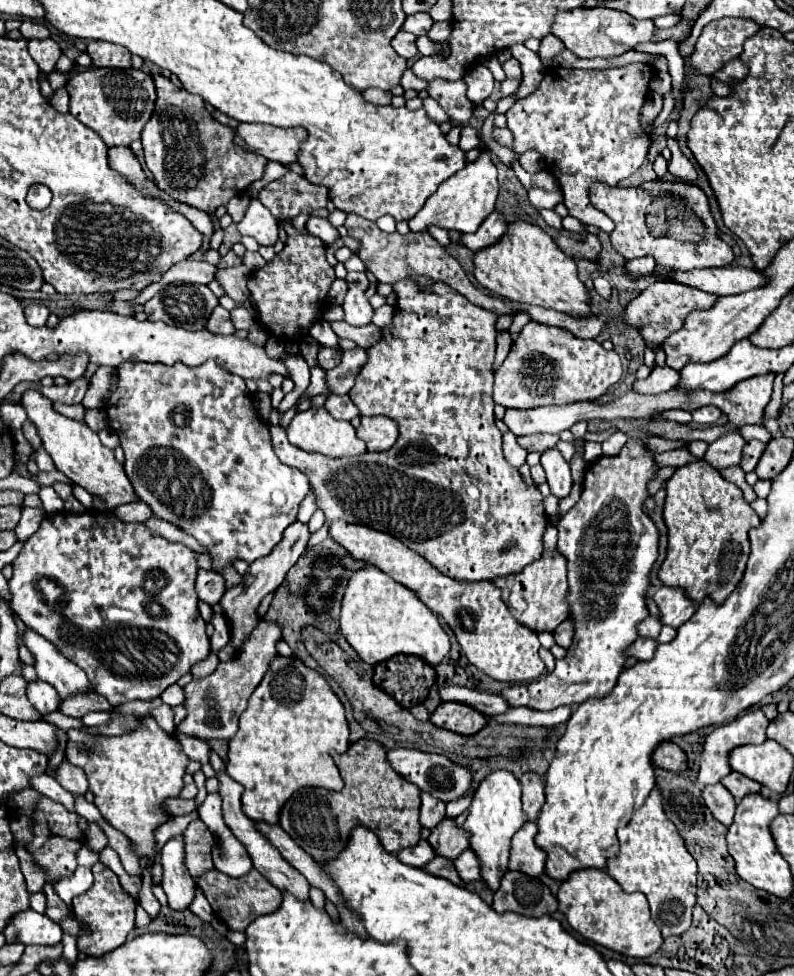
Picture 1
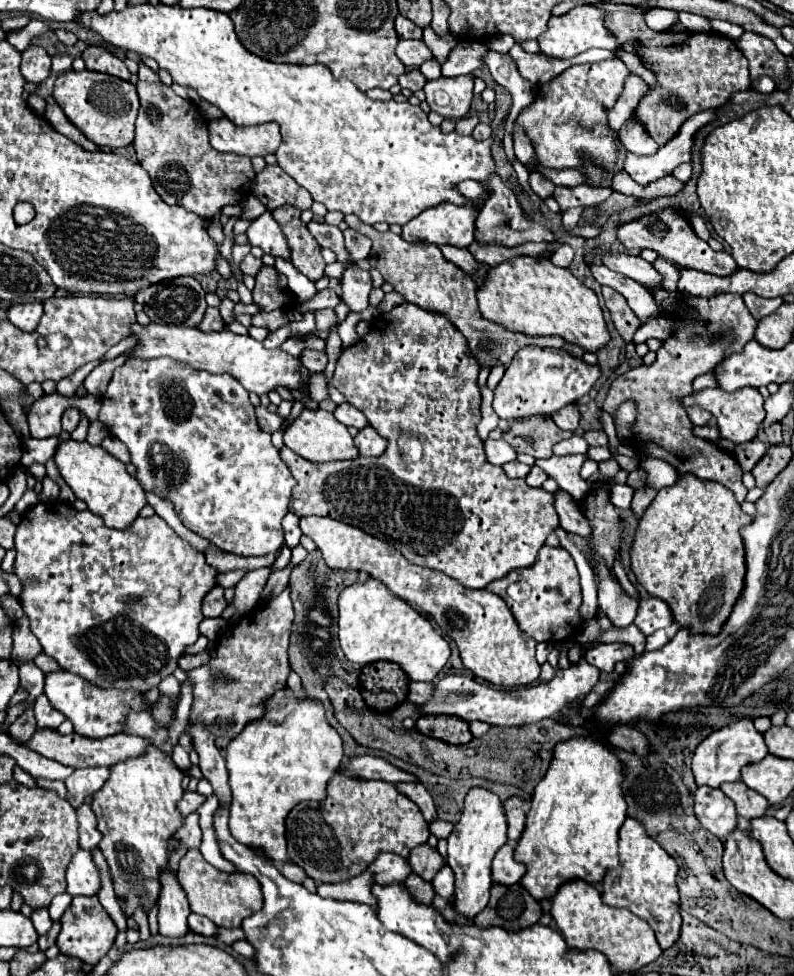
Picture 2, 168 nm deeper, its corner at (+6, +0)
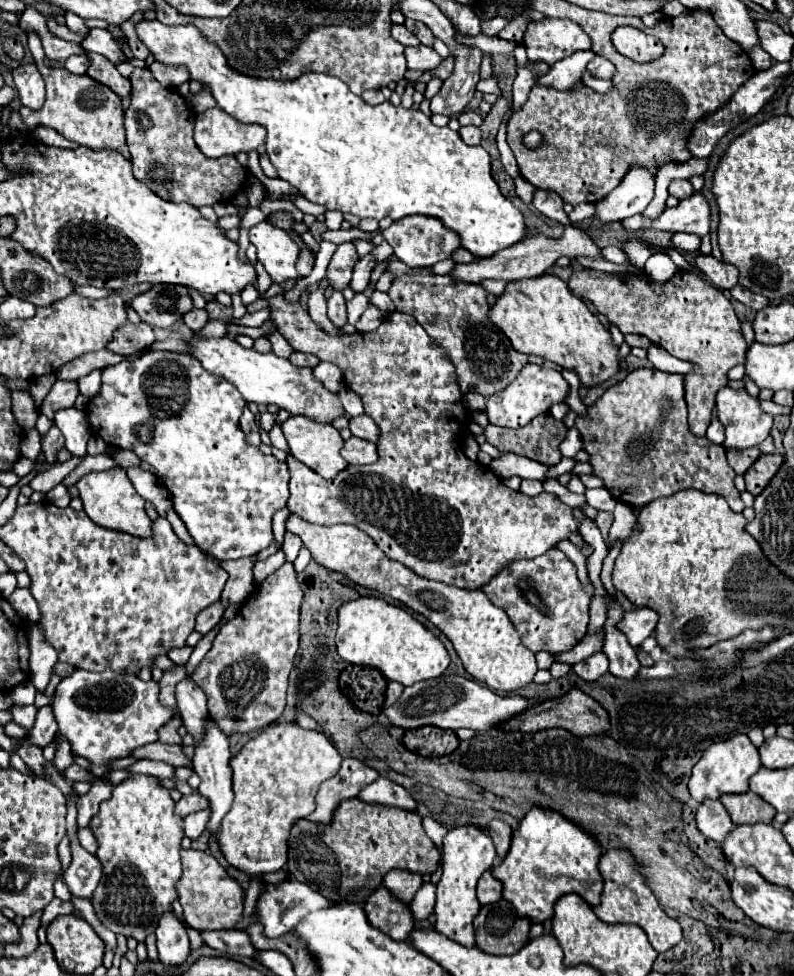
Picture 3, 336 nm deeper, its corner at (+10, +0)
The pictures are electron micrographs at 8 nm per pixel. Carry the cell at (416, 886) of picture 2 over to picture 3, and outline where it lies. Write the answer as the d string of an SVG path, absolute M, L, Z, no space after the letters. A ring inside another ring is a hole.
M379 887L363 907L369 923L395 941L405 941L413 931L413 917L409 915L409 905L393 901L393 895Z

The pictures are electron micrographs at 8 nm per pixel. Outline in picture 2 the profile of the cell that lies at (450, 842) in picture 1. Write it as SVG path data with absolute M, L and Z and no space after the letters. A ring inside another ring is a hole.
M427 843L419 845L417 849L413 849L407 859L409 859L409 865L411 865L413 873L421 875L427 881L431 881L435 877L435 873L445 865L445 861L439 855L439 851L435 847L429 847Z

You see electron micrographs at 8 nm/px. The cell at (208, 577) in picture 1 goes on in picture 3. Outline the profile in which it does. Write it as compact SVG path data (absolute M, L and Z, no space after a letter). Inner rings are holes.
M213 603L211 607L207 607L207 609L203 609L199 615L197 615L197 625L195 625L195 631L197 633L201 633L201 635L205 635L205 633L209 633L219 621L221 621L221 617L223 617L223 605L221 603Z

